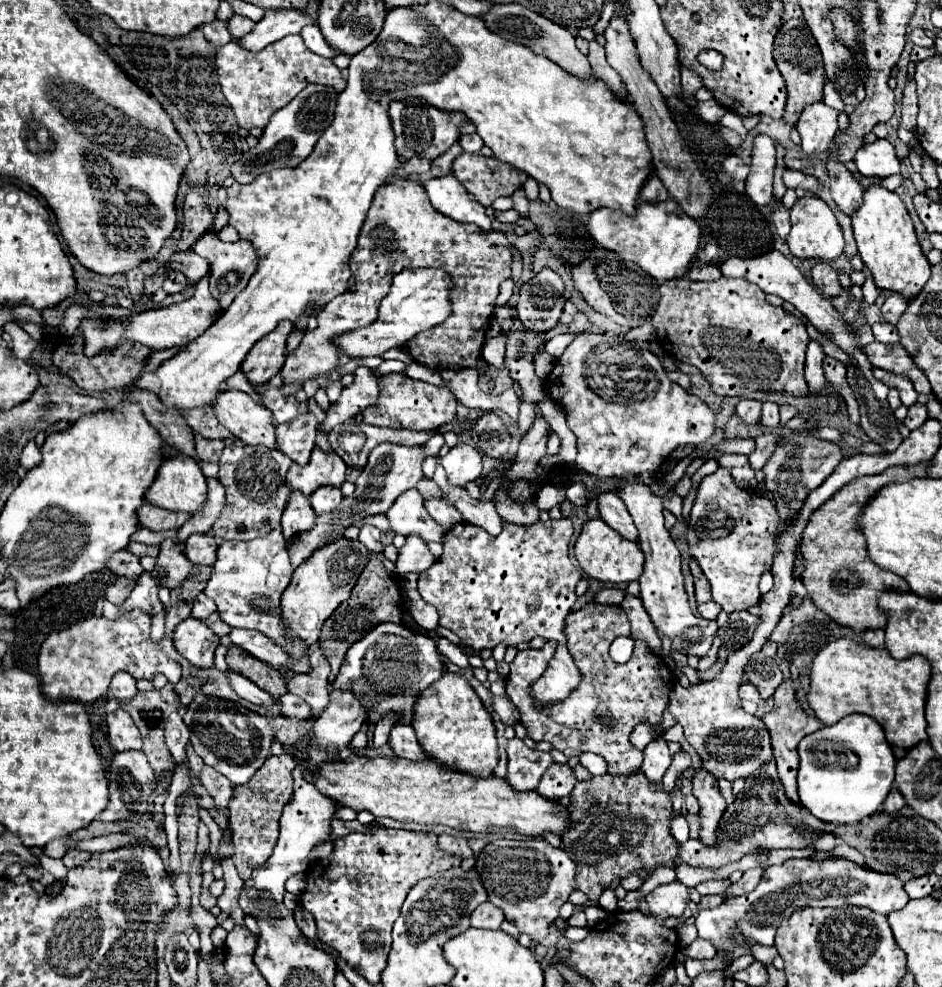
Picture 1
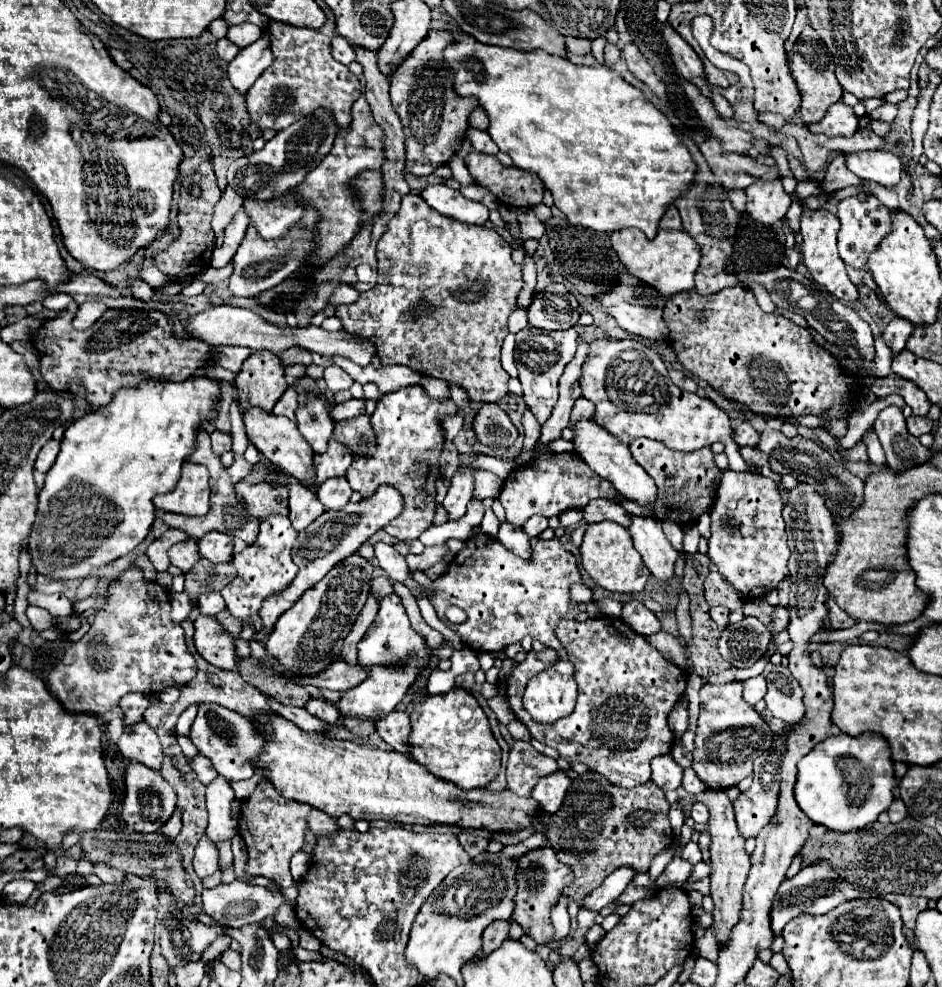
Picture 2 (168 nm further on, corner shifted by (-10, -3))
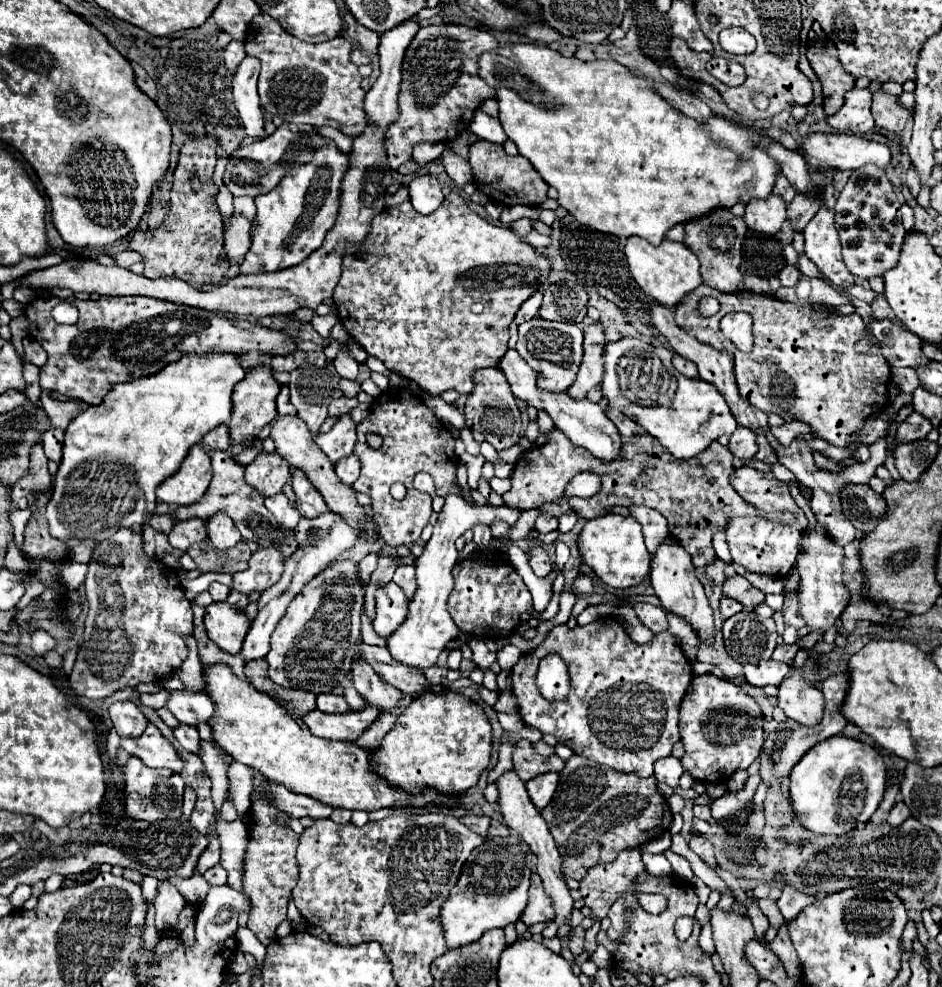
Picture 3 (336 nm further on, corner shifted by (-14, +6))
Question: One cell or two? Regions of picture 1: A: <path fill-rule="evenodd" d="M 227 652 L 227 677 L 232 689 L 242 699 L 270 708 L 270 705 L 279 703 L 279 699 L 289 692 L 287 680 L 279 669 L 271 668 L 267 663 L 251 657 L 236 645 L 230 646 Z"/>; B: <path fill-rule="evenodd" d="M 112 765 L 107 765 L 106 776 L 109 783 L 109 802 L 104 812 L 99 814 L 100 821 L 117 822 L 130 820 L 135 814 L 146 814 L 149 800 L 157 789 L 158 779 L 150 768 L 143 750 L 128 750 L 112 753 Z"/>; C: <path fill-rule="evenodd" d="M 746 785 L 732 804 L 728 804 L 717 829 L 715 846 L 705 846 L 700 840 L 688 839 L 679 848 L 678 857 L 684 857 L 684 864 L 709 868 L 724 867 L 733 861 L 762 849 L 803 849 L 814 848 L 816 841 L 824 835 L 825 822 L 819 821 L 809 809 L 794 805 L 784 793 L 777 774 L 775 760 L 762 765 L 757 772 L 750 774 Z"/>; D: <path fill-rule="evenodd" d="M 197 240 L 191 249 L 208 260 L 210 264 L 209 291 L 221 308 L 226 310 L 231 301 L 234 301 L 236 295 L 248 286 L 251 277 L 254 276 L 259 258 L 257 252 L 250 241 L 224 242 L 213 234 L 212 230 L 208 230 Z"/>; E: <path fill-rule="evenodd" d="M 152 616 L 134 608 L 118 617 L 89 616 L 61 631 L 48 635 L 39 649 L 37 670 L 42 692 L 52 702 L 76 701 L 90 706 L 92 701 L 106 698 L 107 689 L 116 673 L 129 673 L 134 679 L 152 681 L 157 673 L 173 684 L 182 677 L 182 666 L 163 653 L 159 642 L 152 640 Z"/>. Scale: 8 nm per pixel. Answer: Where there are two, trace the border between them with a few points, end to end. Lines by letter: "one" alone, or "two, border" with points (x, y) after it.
A: two, border (229, 670), (245, 676), (278, 700)
B: one
C: one
D: one
E: one

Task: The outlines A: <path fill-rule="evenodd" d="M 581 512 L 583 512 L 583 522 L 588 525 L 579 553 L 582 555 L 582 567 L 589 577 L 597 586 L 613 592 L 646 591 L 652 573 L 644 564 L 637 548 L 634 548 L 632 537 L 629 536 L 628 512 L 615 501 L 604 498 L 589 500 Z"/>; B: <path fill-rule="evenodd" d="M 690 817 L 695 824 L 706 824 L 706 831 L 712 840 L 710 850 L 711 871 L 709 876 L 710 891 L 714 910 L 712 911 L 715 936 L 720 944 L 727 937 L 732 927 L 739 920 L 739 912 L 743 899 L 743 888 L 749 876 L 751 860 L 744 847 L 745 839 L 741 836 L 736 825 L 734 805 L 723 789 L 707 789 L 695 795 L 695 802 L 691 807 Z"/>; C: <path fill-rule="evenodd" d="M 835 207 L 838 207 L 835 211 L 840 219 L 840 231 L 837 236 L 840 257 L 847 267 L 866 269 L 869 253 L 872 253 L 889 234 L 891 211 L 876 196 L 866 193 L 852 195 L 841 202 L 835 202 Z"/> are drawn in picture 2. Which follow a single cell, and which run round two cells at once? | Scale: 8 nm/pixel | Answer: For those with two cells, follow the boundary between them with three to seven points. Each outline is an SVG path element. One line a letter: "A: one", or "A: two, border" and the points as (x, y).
A: two, border (588, 523), (611, 520), (626, 527)
B: two, border (695, 801), (701, 801), (707, 808), (709, 815), (706, 823)
C: one

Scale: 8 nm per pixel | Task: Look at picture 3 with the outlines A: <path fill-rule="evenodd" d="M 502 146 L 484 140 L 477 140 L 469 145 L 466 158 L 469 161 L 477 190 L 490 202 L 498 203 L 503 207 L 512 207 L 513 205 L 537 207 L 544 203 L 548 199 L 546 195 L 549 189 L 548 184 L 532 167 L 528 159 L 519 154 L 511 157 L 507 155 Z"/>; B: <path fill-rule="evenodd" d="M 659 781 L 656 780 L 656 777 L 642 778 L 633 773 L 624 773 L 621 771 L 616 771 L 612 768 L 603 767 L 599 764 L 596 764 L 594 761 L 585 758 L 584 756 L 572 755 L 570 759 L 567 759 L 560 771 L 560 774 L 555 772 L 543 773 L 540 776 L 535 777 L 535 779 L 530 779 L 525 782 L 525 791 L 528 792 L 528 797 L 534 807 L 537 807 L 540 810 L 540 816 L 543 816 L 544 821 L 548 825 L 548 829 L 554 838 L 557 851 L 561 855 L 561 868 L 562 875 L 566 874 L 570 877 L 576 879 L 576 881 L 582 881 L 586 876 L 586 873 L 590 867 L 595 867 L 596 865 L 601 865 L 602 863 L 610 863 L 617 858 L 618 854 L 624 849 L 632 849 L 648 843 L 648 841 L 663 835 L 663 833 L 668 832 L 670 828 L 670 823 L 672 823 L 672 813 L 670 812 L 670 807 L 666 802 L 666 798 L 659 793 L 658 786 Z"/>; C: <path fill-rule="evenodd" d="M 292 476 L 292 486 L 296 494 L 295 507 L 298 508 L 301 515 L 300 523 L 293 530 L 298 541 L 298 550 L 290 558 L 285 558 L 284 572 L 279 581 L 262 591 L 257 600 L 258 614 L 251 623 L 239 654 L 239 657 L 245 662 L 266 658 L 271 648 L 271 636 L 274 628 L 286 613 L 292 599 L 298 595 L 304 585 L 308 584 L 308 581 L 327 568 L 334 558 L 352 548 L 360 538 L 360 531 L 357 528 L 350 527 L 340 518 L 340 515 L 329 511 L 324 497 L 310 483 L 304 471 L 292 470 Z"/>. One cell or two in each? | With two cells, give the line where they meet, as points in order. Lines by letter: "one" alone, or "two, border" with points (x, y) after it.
A: one
B: two, border (559, 774), (553, 795), (540, 810)
C: two, border (328, 511), (313, 518), (301, 517)

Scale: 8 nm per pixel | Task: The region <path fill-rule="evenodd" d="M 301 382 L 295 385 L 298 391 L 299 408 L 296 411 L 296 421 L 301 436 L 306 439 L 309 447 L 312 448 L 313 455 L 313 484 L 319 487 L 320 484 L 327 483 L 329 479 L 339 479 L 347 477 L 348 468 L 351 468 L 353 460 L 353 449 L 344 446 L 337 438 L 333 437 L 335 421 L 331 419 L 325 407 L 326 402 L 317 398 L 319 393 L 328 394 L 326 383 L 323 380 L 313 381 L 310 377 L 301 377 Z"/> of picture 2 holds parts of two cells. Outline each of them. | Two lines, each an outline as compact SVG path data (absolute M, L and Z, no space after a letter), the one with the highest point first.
M307 376L301 379L301 382L294 386L298 391L299 401L295 424L313 453L324 454L335 428L335 421L325 407L326 402L317 398L319 393L328 394L327 386L323 380L315 382Z
M331 437L328 449L324 454L313 455L313 484L319 487L329 479L347 477L348 468L351 468L353 449L344 446L337 438Z

